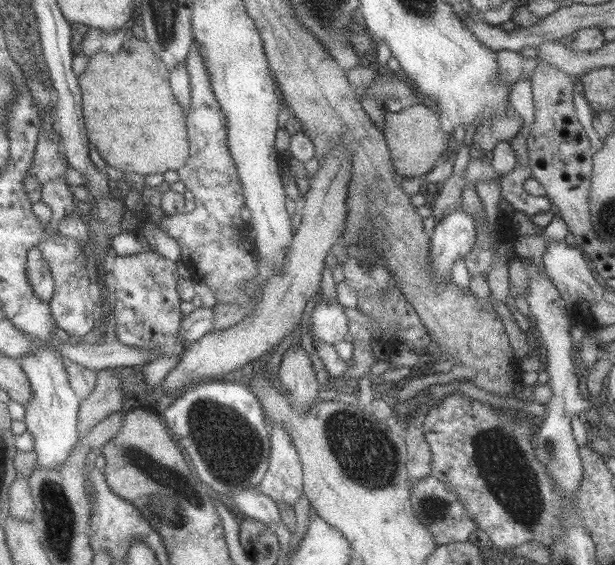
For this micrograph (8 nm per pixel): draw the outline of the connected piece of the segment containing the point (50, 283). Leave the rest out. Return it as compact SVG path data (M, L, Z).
M35 246L26 253L26 276L33 293L44 302L48 302L54 292L54 281L46 259Z

